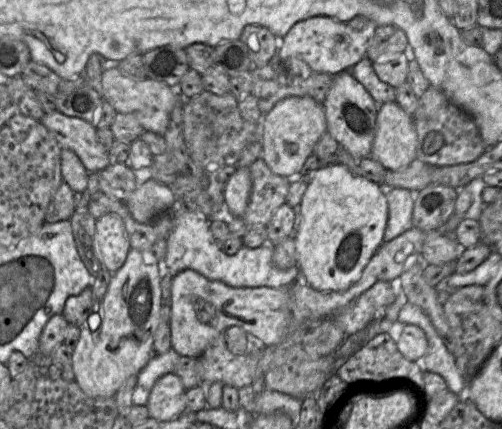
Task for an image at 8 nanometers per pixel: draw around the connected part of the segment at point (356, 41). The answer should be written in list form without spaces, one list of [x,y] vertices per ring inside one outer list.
[[[326,16],[300,20],[283,38],[279,39],[277,58],[294,75],[308,76],[322,72],[335,76],[343,71],[350,71],[366,56],[376,27],[378,26],[370,22],[362,30],[355,30],[347,23]]]

